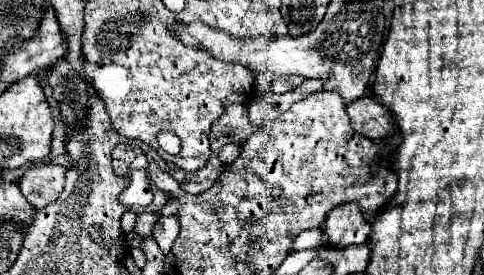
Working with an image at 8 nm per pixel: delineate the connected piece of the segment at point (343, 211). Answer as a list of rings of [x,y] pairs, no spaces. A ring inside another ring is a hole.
[[[342,205],[328,213],[322,233],[328,237],[332,247],[346,249],[354,243],[366,243],[370,223],[362,217],[362,209],[358,205]]]

